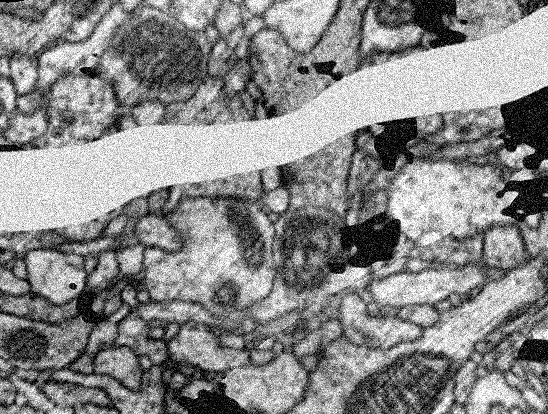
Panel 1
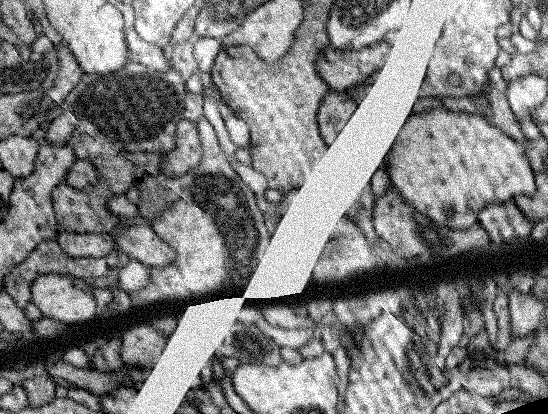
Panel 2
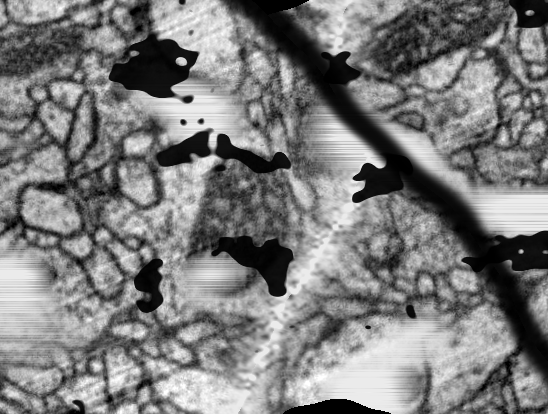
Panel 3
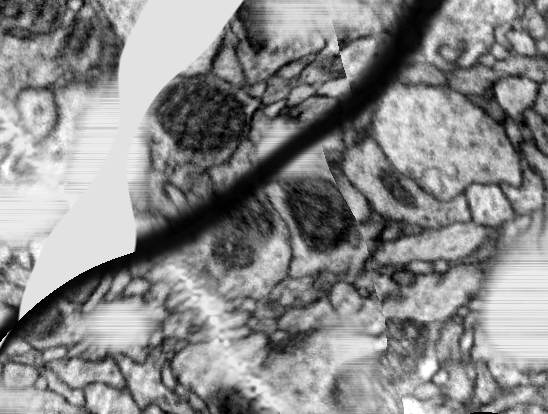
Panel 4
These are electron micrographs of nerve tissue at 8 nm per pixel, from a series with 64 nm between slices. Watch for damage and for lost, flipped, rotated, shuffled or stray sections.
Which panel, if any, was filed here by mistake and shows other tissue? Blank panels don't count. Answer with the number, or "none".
none

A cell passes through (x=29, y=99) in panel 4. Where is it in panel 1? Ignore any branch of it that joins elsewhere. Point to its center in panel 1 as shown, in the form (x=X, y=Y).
(x=23, y=78)

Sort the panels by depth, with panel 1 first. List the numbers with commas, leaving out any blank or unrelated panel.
1, 4, 2, 3

